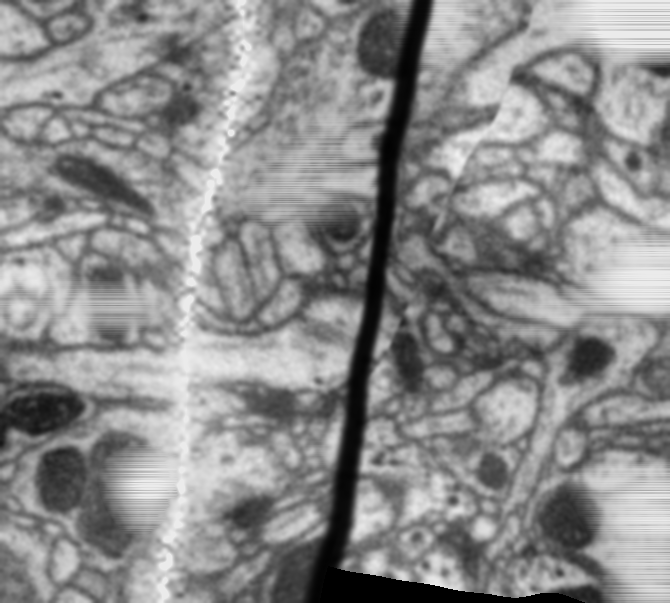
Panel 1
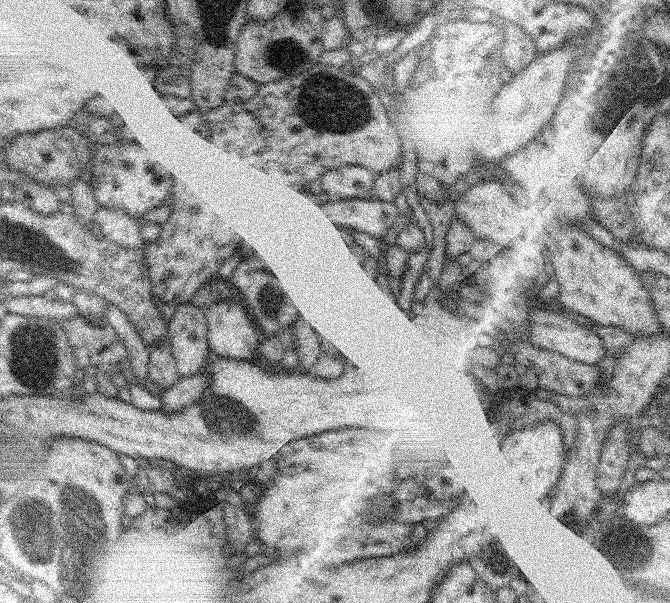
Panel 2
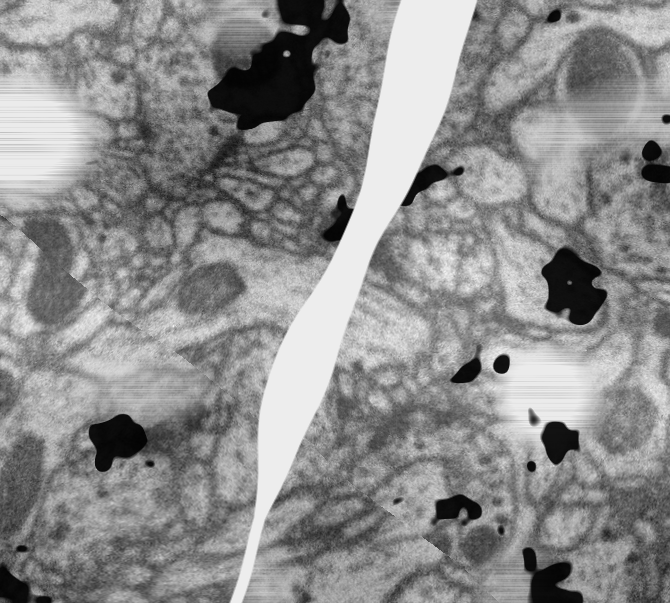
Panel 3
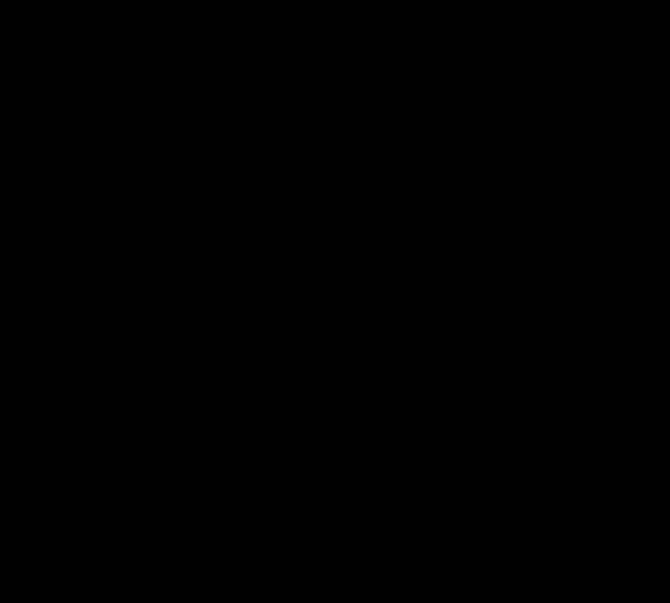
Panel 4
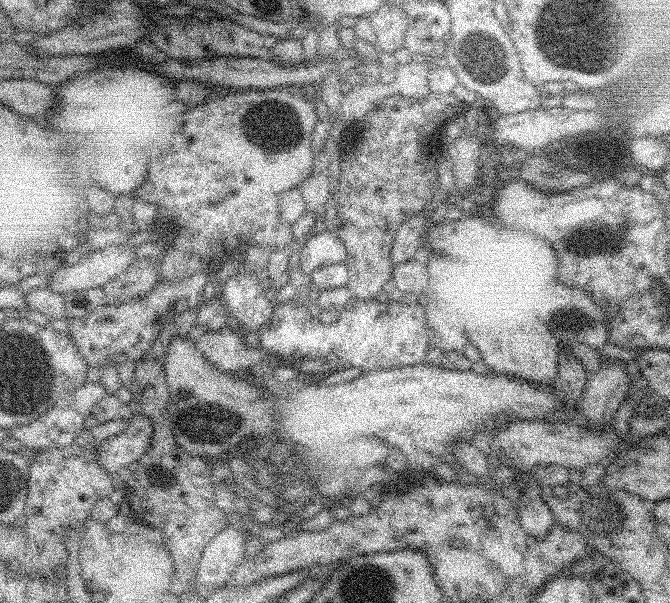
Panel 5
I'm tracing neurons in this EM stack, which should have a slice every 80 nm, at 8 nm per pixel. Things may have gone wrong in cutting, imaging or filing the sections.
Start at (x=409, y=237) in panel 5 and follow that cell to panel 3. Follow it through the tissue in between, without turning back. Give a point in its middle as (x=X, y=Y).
(x=439, y=186)

